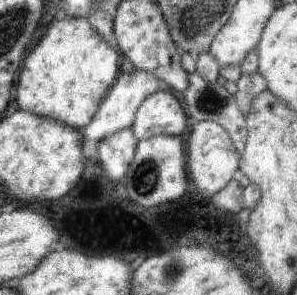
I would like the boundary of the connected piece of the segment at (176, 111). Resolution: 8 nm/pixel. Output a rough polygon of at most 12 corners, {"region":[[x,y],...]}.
{"region":[[166,89],[143,101],[130,129],[138,141],[180,137],[187,125]]}

